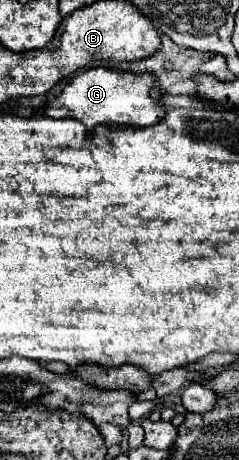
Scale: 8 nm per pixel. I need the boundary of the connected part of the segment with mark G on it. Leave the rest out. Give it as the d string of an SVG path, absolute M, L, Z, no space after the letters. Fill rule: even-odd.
M104 67L78 73L64 91L50 101L42 113L52 119L76 119L92 133L96 125L124 125L124 127L150 127L164 117L164 107L148 91L154 87L152 75L134 75L122 71L110 71Z

